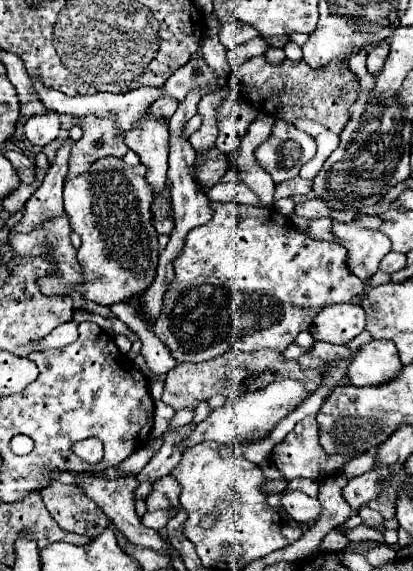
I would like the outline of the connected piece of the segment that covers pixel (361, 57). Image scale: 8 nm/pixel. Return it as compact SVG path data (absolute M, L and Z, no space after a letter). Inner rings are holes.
M356 53L350 57L350 69L360 77L362 73L368 73L366 71L366 55L364 53Z

